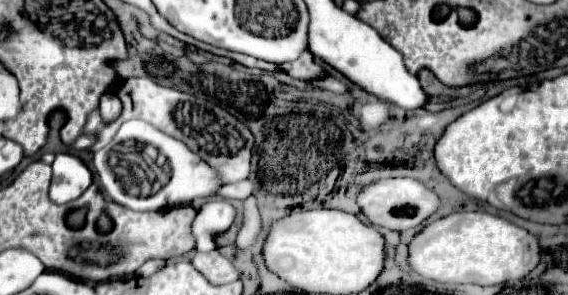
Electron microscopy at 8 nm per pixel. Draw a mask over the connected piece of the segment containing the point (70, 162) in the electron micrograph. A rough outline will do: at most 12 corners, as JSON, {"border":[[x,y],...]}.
{"border":[[57,153],[50,199],[74,201],[92,184],[90,169]]}

